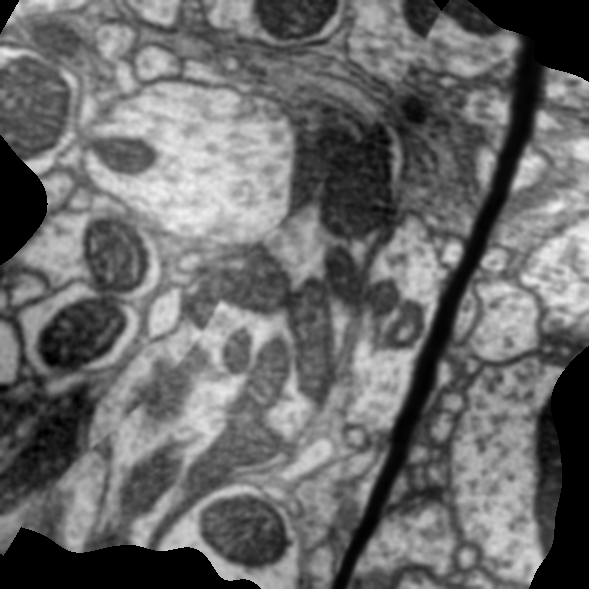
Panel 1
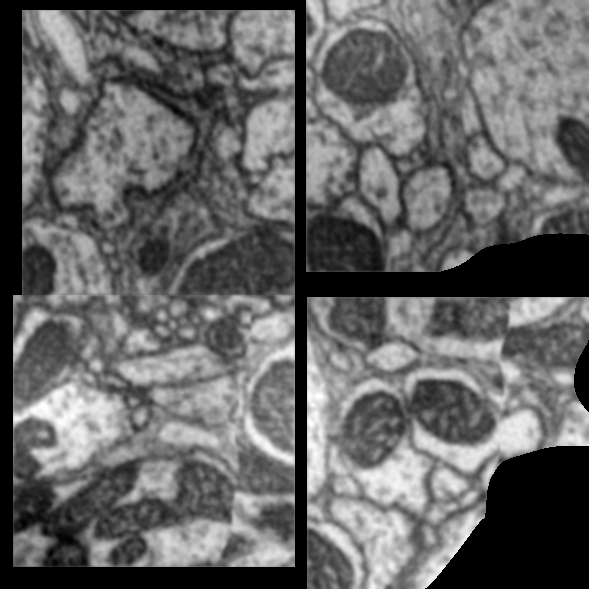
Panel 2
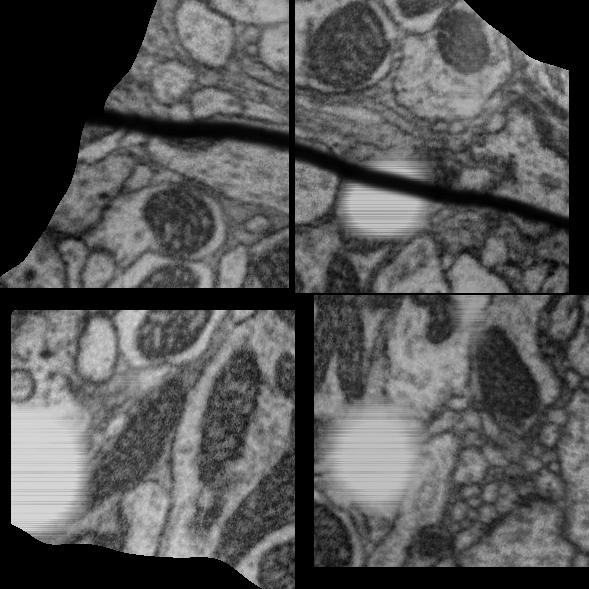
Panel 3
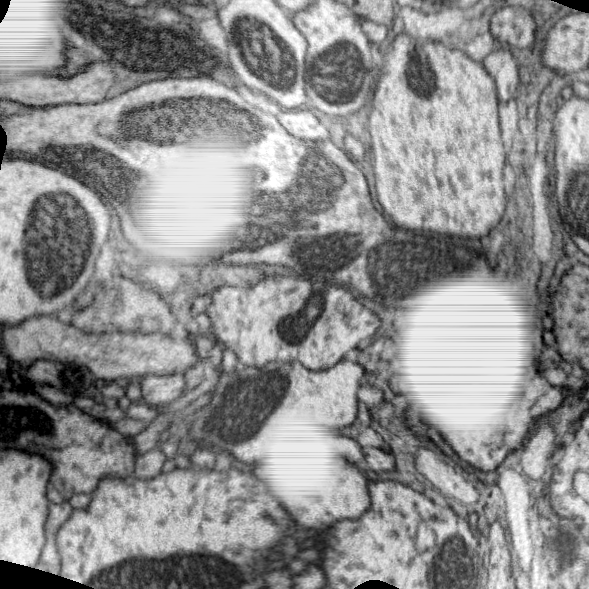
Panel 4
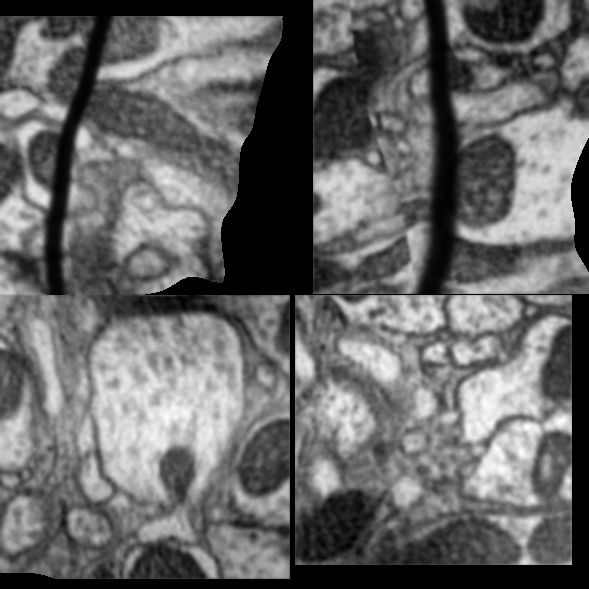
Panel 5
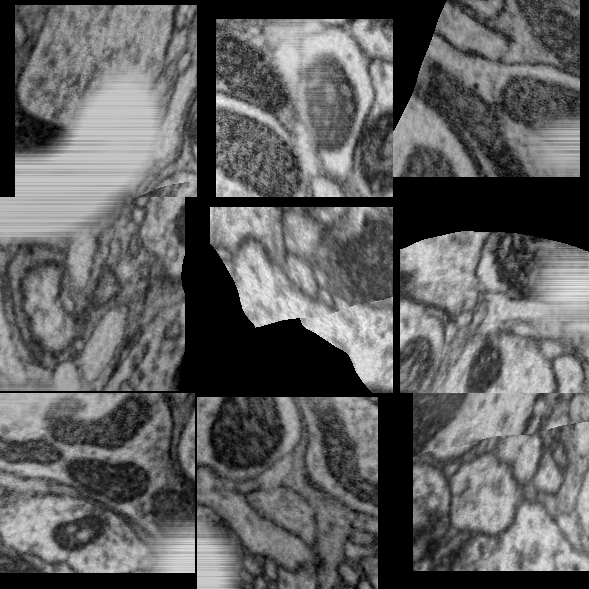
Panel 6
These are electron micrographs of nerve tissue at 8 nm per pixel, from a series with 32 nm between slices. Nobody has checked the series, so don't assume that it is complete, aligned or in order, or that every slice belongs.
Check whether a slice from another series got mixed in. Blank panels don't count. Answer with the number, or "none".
none

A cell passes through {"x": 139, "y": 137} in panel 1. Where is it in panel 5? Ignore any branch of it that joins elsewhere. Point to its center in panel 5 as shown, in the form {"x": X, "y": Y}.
{"x": 170, "y": 393}

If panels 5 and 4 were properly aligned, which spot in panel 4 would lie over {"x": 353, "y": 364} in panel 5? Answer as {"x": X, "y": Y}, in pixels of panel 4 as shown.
{"x": 462, "y": 473}

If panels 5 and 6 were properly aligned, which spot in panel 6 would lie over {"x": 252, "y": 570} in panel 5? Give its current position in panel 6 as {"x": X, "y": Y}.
{"x": 446, "y": 260}

